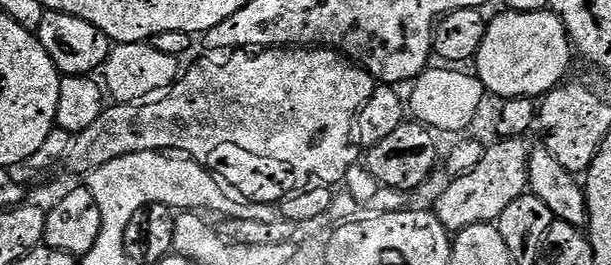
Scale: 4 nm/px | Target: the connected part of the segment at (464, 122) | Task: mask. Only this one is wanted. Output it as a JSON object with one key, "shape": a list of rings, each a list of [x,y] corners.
{"shape":[[[438,64],[435,70],[433,68],[423,70],[414,79],[409,90],[409,113],[421,125],[437,132],[439,135],[458,134],[461,130],[463,132],[469,131],[472,120],[480,108],[480,102],[488,98],[488,91],[482,85],[478,76],[464,76],[463,73],[456,72],[442,64]]]}

